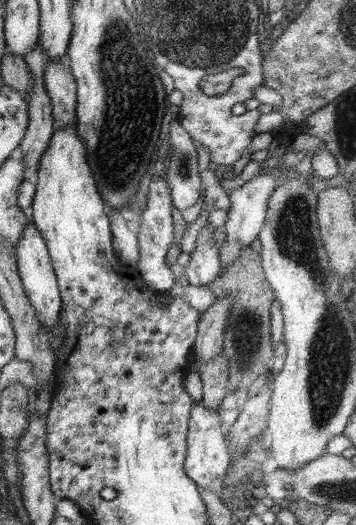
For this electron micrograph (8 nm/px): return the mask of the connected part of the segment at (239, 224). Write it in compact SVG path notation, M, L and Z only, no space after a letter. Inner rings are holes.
M272 169L272 172L268 172L268 174L260 173L258 176L245 182L245 184L238 188L225 190L229 195L231 205L227 210L228 220L226 220L226 223L222 227L222 230L224 230L226 234L225 241L219 248L221 262L220 268L222 271L240 256L241 250L245 246L249 246L252 241L258 238L258 233L264 228L268 199L272 192L274 192L276 183L279 182L277 169Z

